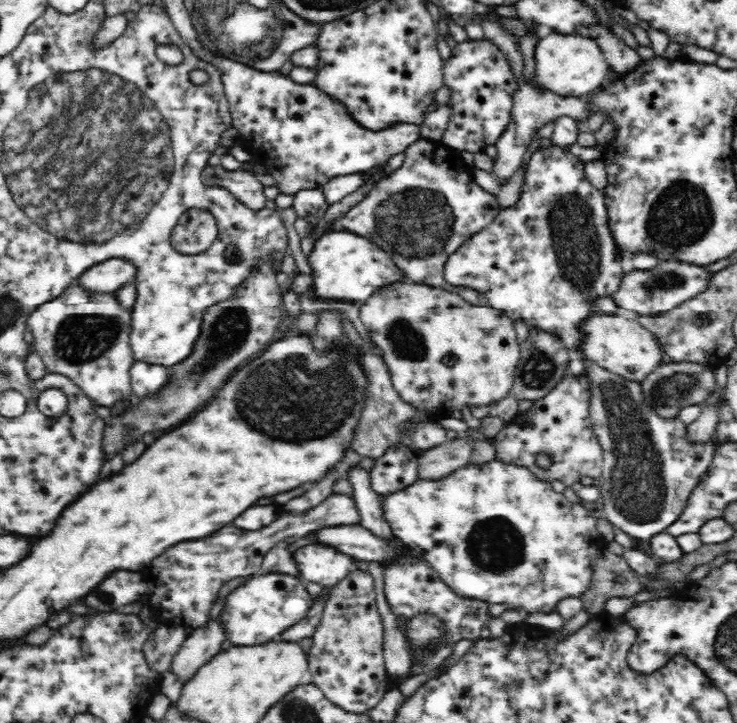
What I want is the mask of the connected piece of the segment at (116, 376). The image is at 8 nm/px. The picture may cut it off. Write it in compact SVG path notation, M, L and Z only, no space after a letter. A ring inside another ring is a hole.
M74 283L58 298L38 306L32 311L26 321L34 341L31 351L40 355L50 373L63 374L80 387L96 408L110 408L118 400L129 400L132 396L132 385L129 370L135 363L130 346L132 330L131 311L119 304L116 292L104 294L99 291L88 291L82 284Z

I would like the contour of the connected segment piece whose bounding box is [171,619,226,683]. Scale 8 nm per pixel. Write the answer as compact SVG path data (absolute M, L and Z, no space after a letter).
M216 619L189 631L190 635L172 660L172 672L182 683L190 681L199 669L222 651L225 630Z

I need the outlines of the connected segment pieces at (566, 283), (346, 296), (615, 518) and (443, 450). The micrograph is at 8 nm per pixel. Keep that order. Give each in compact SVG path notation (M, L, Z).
M549 143L548 148L542 148L542 150L538 148L538 152L534 152L531 156L532 158L530 158L530 164L527 164L528 170L526 170L526 176L524 176L524 182L521 186L520 198L513 206L501 210L488 227L474 234L468 242L460 246L458 250L453 251L444 263L443 275L445 281L453 289L460 287L478 289L482 295L486 296L489 306L504 311L512 319L512 322L522 319L526 322L528 328L538 327L542 331L556 335L566 345L572 357L578 356L583 360L583 354L580 353L580 345L577 344L577 339L581 338L581 333L577 332L576 326L589 312L599 310L593 303L595 299L599 297L613 298L613 295L616 294L617 287L620 286L621 278L624 276L622 263L617 258L618 254L614 249L615 242L613 241L612 231L609 230L610 225L608 225L608 213L605 206L604 194L602 191L592 187L586 179L585 163L580 158L576 158L570 151L564 152L564 149L559 146Z
M331 231L320 237L307 261L312 268L311 292L314 298L343 302L366 301L379 288L404 280L403 270L394 264L388 251L364 236L352 232Z
M585 366L584 372L590 375L592 381L589 417L603 448L603 469L598 481L603 516L631 537L649 541L658 532L666 531L682 514L690 493L708 472L708 466L715 457L719 444L714 439L708 440L706 444L689 442L689 436L686 435L687 424L677 416L662 418L646 404L641 382L628 381L602 367L589 369Z
M446 440L440 446L425 450L418 464L418 479L441 479L469 463L474 442Z

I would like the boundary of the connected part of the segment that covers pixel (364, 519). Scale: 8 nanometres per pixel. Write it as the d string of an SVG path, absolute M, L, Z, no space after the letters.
M360 465L351 467L348 480L352 485L353 499L360 513L360 524L365 529L379 535L381 539L394 539L388 521L384 517L383 497L376 493L370 485L370 473Z

